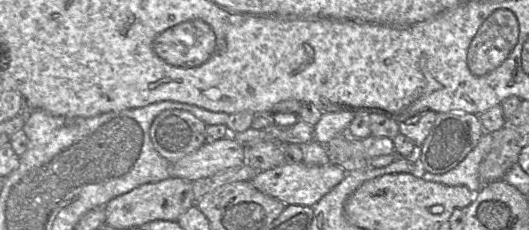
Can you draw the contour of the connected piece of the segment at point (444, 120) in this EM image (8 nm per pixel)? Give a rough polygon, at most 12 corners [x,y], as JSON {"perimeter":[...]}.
{"perimeter":[[438,113],[415,152],[419,171],[443,174],[475,148],[478,115]]}

